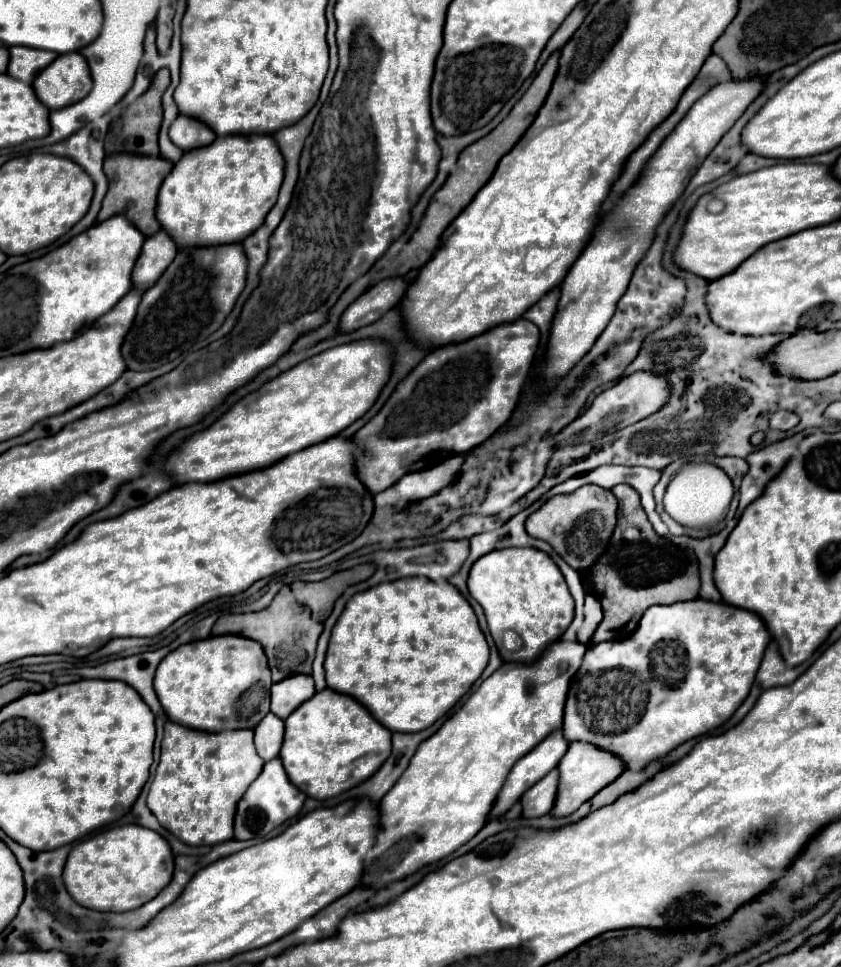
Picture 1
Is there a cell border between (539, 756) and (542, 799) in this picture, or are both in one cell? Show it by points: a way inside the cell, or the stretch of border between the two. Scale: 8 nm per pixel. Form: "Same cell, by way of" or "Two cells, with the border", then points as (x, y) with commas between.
Two cells, with the border (519, 802), (525, 790), (528, 790), (534, 783), (540, 781), (552, 769), (557, 768)

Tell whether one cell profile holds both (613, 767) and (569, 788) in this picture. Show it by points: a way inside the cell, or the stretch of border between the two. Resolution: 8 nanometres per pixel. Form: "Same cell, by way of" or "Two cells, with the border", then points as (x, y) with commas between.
Same cell, by way of (584, 772)

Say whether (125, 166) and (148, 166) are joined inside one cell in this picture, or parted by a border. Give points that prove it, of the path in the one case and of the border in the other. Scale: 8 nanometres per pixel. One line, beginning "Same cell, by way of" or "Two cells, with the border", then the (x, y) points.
Same cell, by way of (136, 164)

